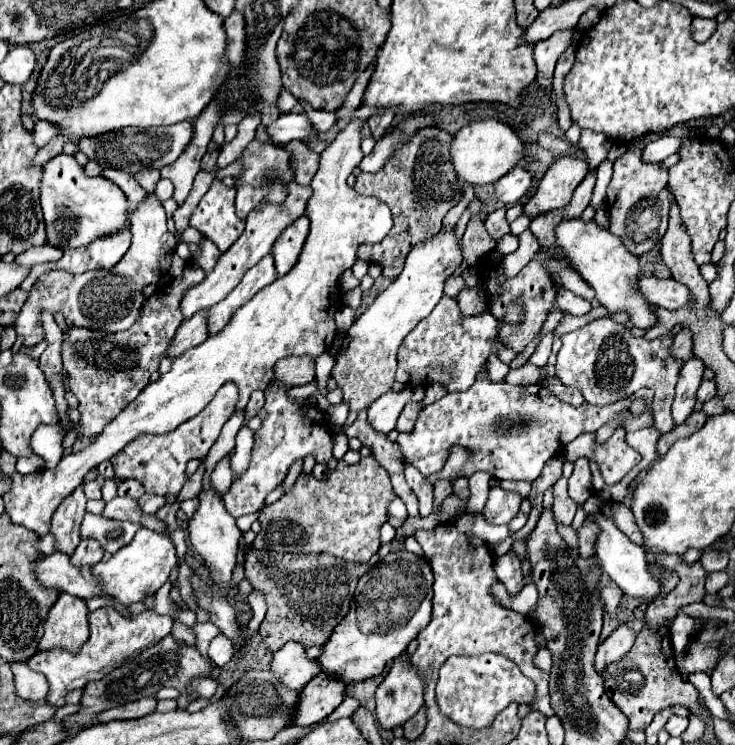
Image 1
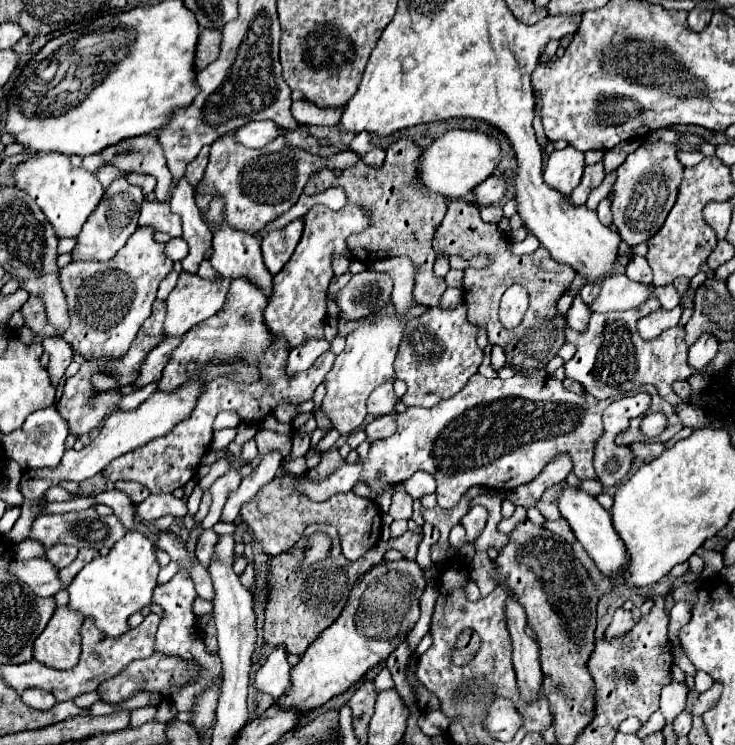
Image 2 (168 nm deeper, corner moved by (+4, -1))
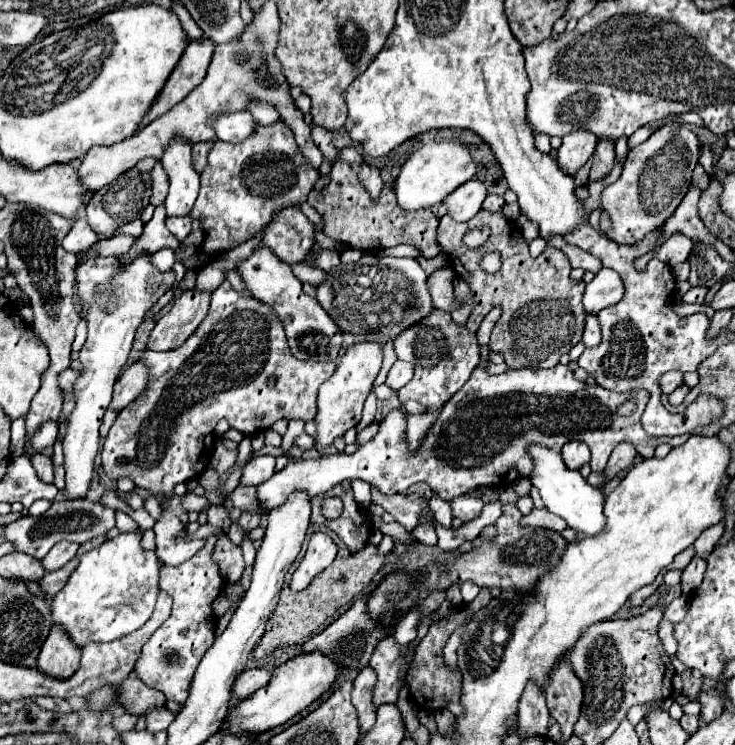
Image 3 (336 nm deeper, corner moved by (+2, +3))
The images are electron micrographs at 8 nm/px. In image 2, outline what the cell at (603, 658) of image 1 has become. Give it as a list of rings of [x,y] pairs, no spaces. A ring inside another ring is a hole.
[[[618,608],[618,610],[614,612],[614,620],[612,620],[612,624],[610,624],[608,630],[606,630],[606,638],[620,636],[620,634],[632,630],[632,626],[634,626],[632,614],[630,614],[628,610],[624,610],[624,608]]]

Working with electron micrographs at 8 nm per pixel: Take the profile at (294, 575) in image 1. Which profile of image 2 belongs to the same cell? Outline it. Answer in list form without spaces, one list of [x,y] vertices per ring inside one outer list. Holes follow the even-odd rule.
[[[310,524],[308,530],[310,530],[310,534],[316,530],[322,530],[332,538],[334,548],[326,560],[322,560],[306,570],[298,570],[298,566],[304,558],[304,546],[306,546],[306,540],[302,540],[302,538],[298,540],[296,550],[288,550],[288,552],[268,560],[268,570],[272,572],[272,600],[268,602],[268,608],[266,608],[264,644],[272,646],[272,648],[284,648],[288,654],[298,654],[298,656],[302,656],[302,652],[340,616],[358,576],[362,576],[364,572],[368,572],[370,568],[380,564],[386,554],[382,548],[386,540],[378,540],[378,544],[374,544],[364,554],[366,558],[362,556],[356,562],[350,562],[348,558],[344,558],[342,550],[340,550],[340,538],[338,538],[338,532],[334,526]]]

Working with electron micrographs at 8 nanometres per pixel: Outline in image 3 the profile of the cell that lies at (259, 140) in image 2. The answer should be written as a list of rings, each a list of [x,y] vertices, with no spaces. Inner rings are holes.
[[[236,112],[236,114],[224,114],[224,116],[210,118],[210,124],[214,126],[218,140],[236,144],[240,140],[246,140],[246,136],[254,132],[256,120],[250,112]]]

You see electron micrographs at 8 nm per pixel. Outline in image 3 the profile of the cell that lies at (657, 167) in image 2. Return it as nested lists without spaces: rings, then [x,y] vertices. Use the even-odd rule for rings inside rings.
[[[666,122],[646,142],[628,152],[622,176],[602,192],[602,208],[610,214],[614,224],[608,236],[614,242],[636,244],[674,214],[690,188],[692,170],[698,164],[698,148],[700,142],[694,132],[682,124]]]

